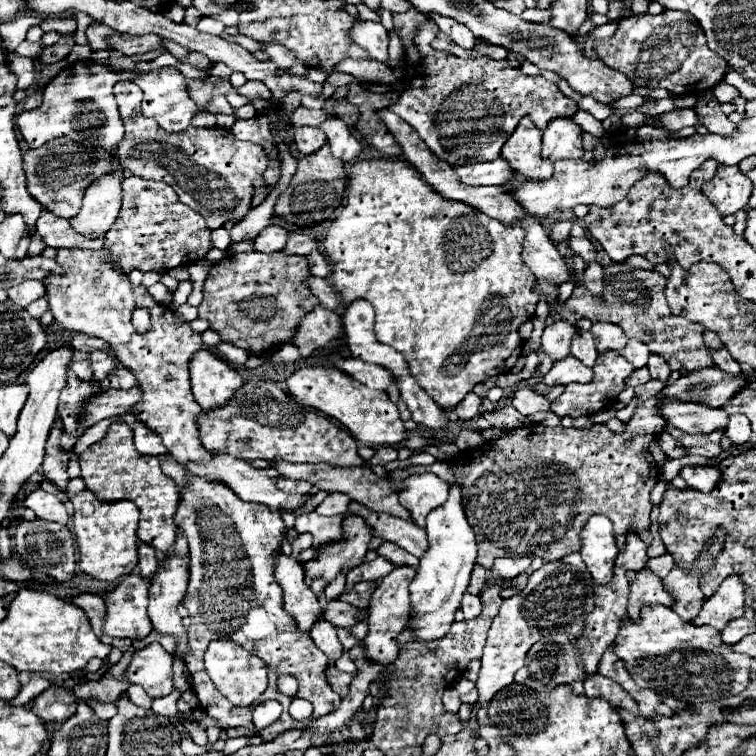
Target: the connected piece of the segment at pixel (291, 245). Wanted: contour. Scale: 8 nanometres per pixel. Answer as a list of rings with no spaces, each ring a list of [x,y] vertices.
[[[303,231],[291,233],[291,239],[285,245],[289,255],[309,255],[317,247],[319,247],[319,241],[315,237],[311,237],[311,235],[303,233]]]

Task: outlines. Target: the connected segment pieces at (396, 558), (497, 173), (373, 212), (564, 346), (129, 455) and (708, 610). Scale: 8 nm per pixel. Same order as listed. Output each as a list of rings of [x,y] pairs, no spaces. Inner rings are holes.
[[[391,541],[381,543],[381,547],[377,549],[377,553],[383,555],[385,559],[389,559],[395,565],[411,565],[411,567],[417,567],[419,565],[419,559],[417,557],[413,557],[411,553],[405,553],[397,543],[391,543]]]
[[[501,157],[487,163],[457,165],[455,169],[465,185],[503,185],[515,177],[511,165]]]
[[[369,159],[369,161],[357,161],[349,167],[349,187],[347,187],[347,203],[341,211],[341,215],[331,221],[327,237],[323,241],[323,247],[333,261],[333,275],[331,281],[335,289],[339,291],[343,306],[346,307],[349,299],[367,299],[375,307],[375,335],[379,343],[391,345],[397,351],[403,353],[405,361],[409,363],[411,375],[417,379],[417,383],[427,391],[427,395],[439,405],[439,407],[455,407],[477,383],[483,383],[485,379],[493,375],[501,375],[513,369],[517,357],[521,355],[523,341],[519,337],[519,325],[533,317],[535,305],[539,301],[539,295],[535,293],[535,277],[525,267],[521,259],[523,241],[525,241],[525,229],[521,221],[515,221],[513,225],[503,225],[497,219],[491,219],[483,215],[479,209],[461,203],[461,201],[447,201],[443,199],[435,189],[431,189],[419,171],[407,163],[407,161],[393,161],[393,159]]]
[[[561,319],[545,327],[543,337],[541,337],[541,347],[551,359],[563,359],[569,355],[569,345],[571,345],[571,335],[575,333],[575,327]]]
[[[111,423],[107,435],[79,455],[79,465],[85,487],[93,491],[99,501],[131,499],[139,507],[139,539],[143,543],[159,551],[169,551],[173,547],[177,539],[177,527],[173,523],[173,513],[179,503],[177,485],[171,477],[161,473],[157,457],[137,453],[133,431],[127,423]]]
[[[729,575],[719,589],[705,599],[699,615],[691,623],[721,631],[725,623],[741,617],[741,611],[745,611],[745,587],[739,575]]]

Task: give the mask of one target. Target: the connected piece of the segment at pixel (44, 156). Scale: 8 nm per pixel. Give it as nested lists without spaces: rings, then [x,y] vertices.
[[[53,139],[45,143],[43,147],[29,149],[23,155],[23,167],[27,173],[27,189],[29,193],[51,213],[71,219],[79,213],[81,199],[83,199],[83,187],[87,183],[93,183],[103,171],[111,171],[111,165],[107,163],[109,155],[99,153],[95,147],[87,147],[75,141],[67,139]]]

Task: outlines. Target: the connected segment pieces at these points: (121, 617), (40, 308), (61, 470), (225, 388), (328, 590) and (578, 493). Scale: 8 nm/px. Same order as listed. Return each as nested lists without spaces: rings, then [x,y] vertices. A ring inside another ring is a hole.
[[[127,575],[123,581],[103,595],[107,605],[107,621],[103,625],[103,633],[111,637],[129,637],[129,639],[145,639],[153,625],[147,617],[149,603],[149,577]]]
[[[41,297],[41,299],[33,301],[33,303],[29,303],[25,309],[27,309],[27,313],[29,313],[31,317],[39,319],[39,317],[49,309],[49,305],[47,305],[47,299],[45,299],[45,297]]]
[[[57,419],[51,433],[49,433],[49,439],[47,439],[43,471],[45,471],[47,479],[51,479],[51,481],[55,481],[59,485],[59,489],[65,489],[67,481],[69,481],[69,475],[67,475],[69,455],[65,455],[65,451],[59,445],[61,435],[63,435],[63,425],[61,425],[61,419]]]
[[[207,349],[195,353],[191,361],[191,389],[203,411],[229,403],[243,385],[241,375]]]
[[[339,575],[339,579],[331,581],[331,583],[325,587],[325,597],[327,597],[327,603],[329,603],[329,601],[335,601],[335,599],[343,593],[343,587],[345,587],[345,575]]]
[[[655,397],[647,399],[635,409],[631,421],[625,425],[623,435],[615,435],[607,429],[607,425],[593,425],[591,429],[527,425],[523,429],[509,431],[497,441],[471,451],[463,451],[451,461],[437,461],[435,465],[421,467],[419,471],[431,471],[443,481],[459,483],[463,487],[465,513],[477,535],[477,565],[485,569],[491,569],[499,557],[527,555],[541,557],[543,561],[555,561],[565,553],[579,551],[579,531],[583,531],[587,517],[591,515],[605,515],[611,519],[619,549],[623,549],[627,531],[639,531],[639,535],[651,543],[649,495],[659,479],[659,471],[649,453],[649,445],[665,429],[663,419],[659,419],[659,415],[651,415],[651,407],[655,407]]]

